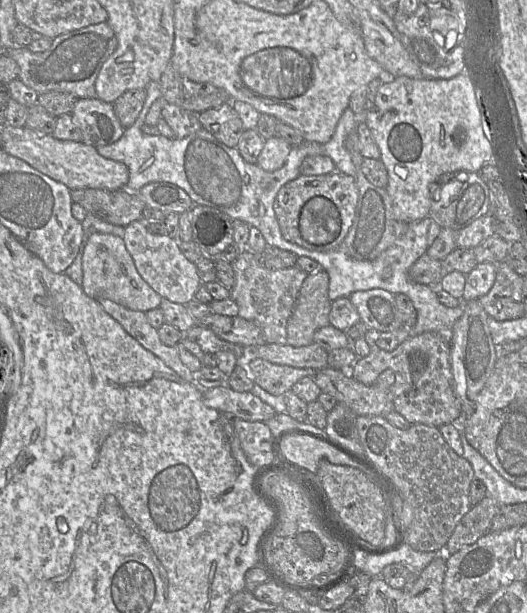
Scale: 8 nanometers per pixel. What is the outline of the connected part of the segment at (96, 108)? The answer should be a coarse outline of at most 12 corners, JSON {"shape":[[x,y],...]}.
{"shape":[[77,99],[71,115],[95,148],[125,131],[113,103]]}

